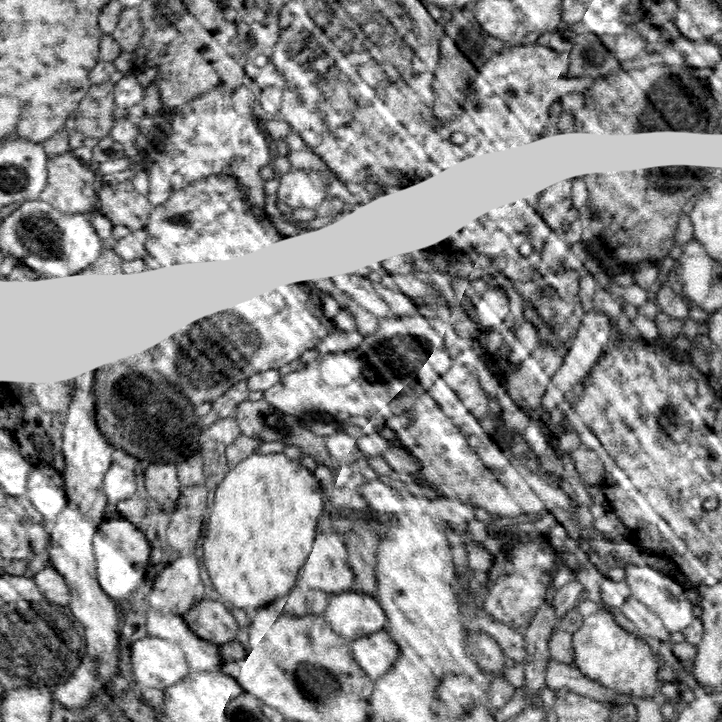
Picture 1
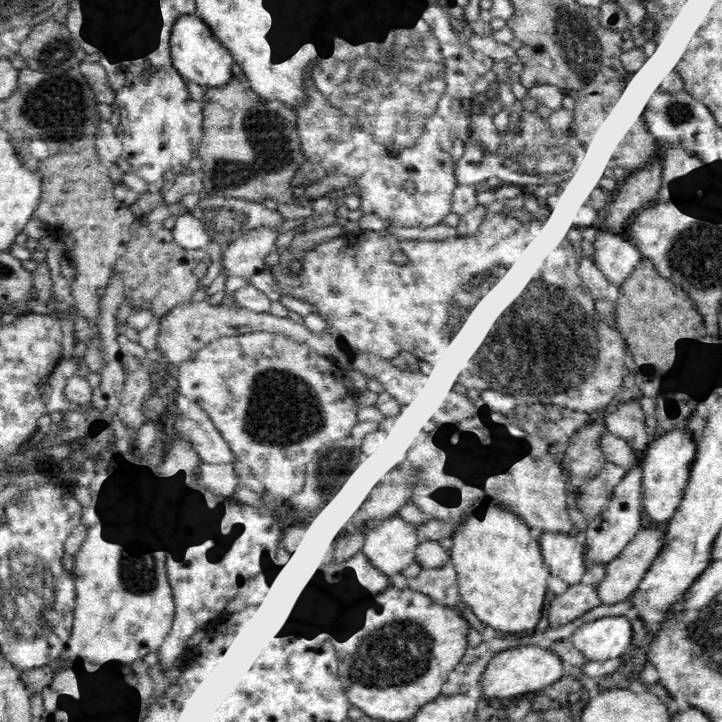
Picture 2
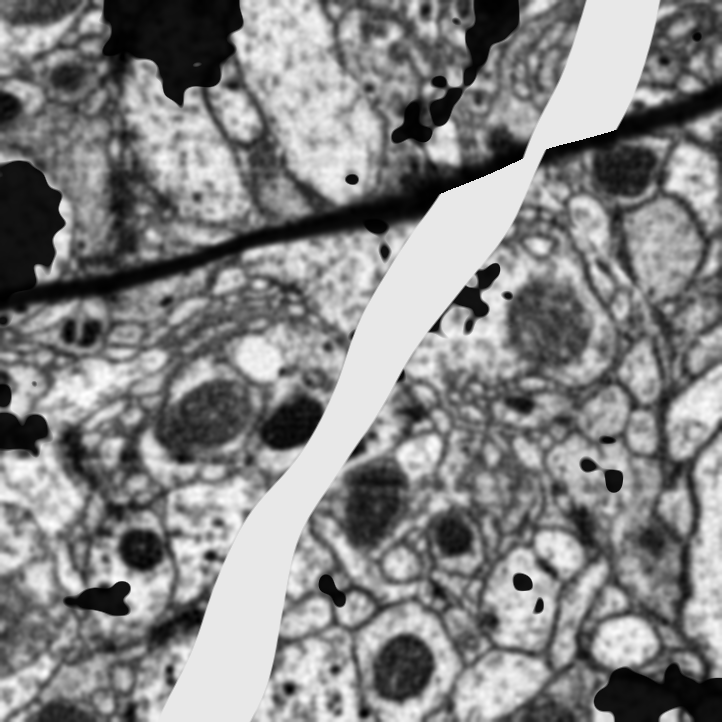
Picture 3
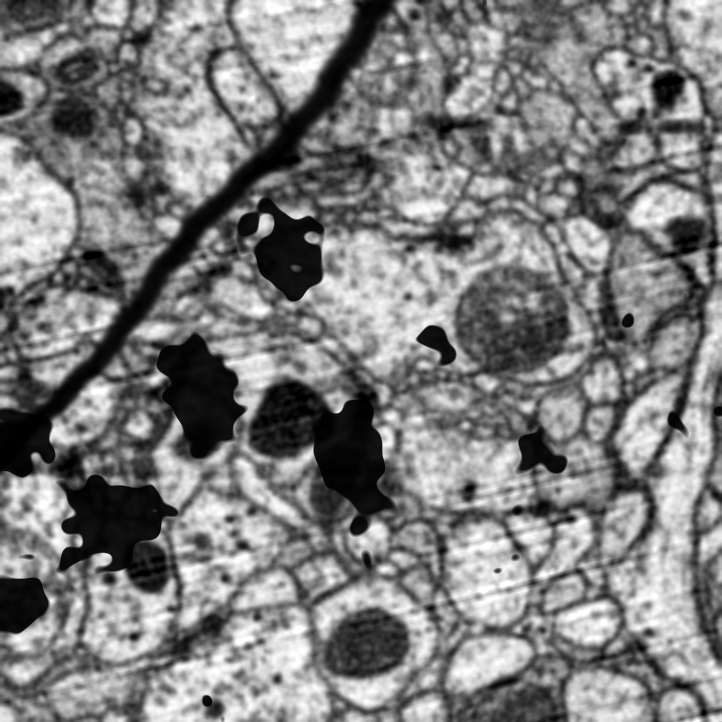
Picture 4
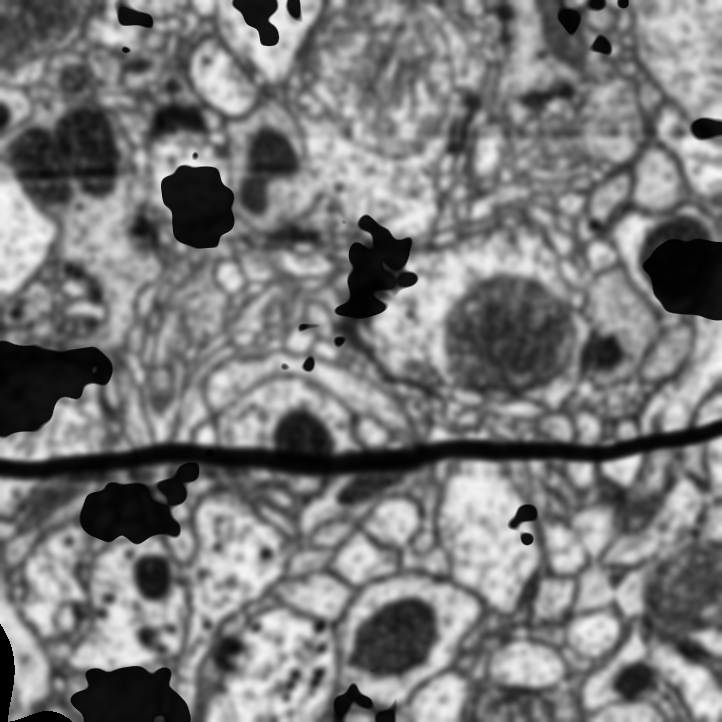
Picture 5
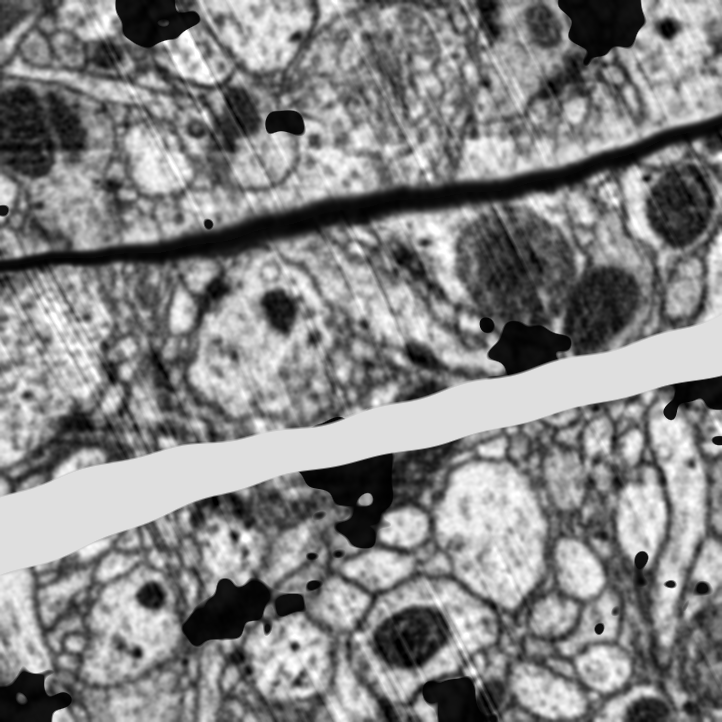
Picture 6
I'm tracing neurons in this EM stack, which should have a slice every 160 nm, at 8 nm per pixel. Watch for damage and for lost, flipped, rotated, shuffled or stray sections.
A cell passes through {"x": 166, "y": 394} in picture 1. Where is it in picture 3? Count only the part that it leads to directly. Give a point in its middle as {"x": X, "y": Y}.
{"x": 663, "y": 245}

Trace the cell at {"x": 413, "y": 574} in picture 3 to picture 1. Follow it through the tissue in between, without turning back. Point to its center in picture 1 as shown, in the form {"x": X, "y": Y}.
{"x": 326, "y": 565}

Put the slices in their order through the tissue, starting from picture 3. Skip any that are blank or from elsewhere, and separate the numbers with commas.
3, 4, 2, 5, 6, 1

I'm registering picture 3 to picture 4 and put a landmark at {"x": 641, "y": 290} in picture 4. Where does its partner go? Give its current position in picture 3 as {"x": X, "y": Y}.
{"x": 646, "y": 274}

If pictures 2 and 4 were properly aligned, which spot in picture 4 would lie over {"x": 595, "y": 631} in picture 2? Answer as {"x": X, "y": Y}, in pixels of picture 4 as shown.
{"x": 578, "y": 619}

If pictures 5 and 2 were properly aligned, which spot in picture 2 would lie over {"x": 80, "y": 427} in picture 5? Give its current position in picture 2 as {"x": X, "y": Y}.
{"x": 47, "y": 375}

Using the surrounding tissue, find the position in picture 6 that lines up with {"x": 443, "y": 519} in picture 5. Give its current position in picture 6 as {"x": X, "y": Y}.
{"x": 448, "y": 528}

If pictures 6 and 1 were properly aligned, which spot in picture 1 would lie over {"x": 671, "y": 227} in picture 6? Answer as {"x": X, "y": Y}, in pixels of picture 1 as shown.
{"x": 46, "y": 247}

